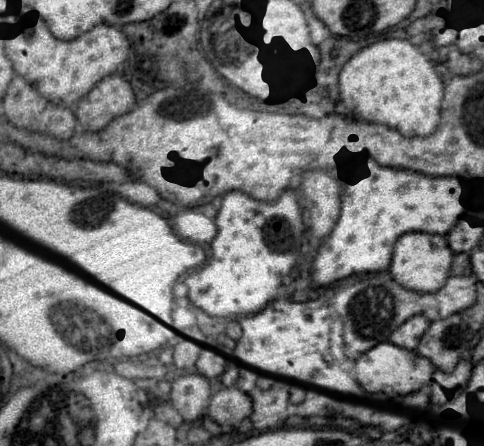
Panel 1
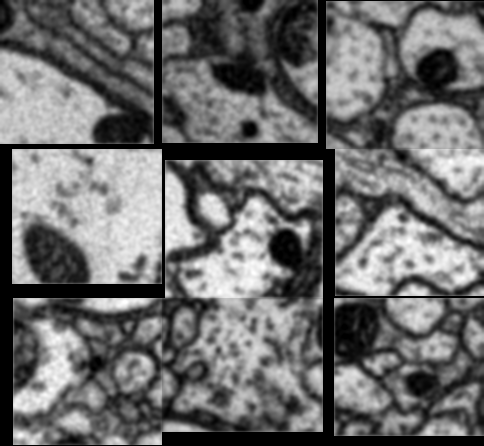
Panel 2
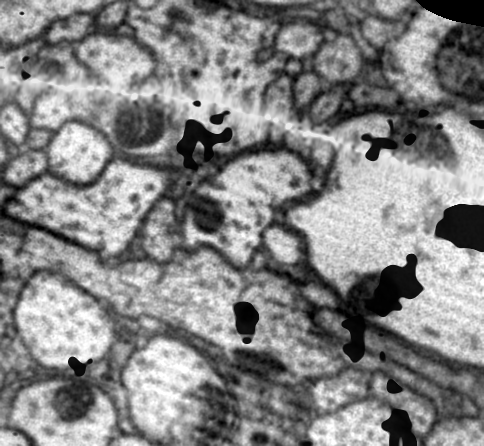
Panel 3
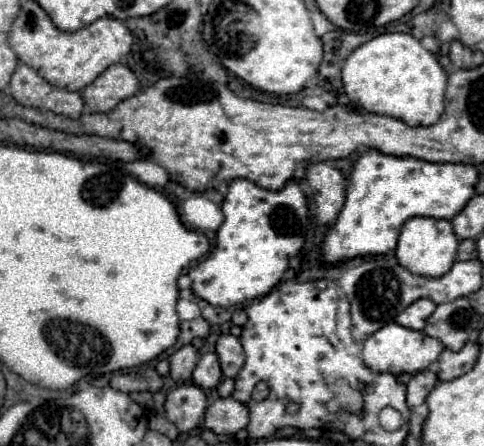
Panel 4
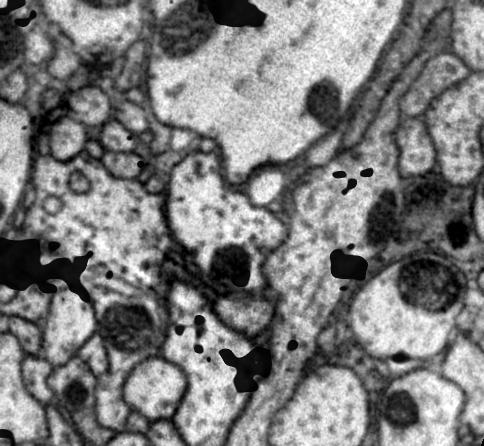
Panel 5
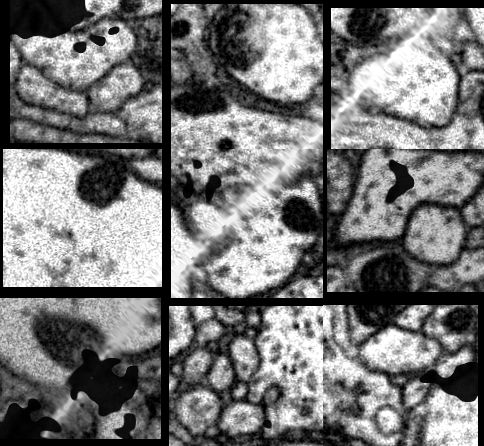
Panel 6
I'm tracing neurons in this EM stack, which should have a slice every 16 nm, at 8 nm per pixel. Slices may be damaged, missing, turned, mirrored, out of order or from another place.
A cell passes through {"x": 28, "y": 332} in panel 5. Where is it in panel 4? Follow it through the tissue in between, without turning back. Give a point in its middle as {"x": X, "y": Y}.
{"x": 419, "y": 385}

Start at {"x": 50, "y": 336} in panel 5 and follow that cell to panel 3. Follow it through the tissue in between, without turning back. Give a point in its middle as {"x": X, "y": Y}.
{"x": 121, "y": 59}

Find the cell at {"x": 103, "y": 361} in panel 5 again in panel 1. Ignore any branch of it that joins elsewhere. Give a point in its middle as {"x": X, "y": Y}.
{"x": 409, "y": 335}

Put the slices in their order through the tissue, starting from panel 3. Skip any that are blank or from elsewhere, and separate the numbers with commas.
3, 6, 2, 4, 1, 5

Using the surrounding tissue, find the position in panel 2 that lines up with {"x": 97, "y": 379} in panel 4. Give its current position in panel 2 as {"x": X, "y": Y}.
{"x": 62, "y": 312}

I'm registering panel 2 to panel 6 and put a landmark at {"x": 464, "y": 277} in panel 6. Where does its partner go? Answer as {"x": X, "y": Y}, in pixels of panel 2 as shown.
{"x": 427, "y": 354}

